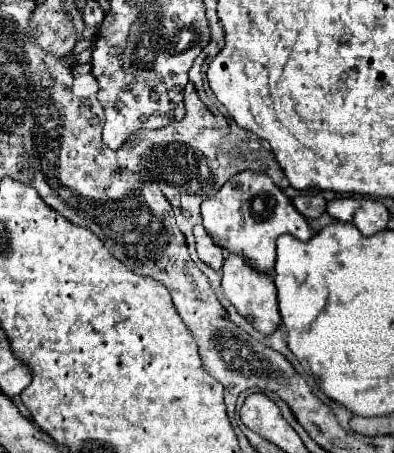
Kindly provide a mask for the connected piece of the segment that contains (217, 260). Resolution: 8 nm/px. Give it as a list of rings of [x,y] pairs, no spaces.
[[[197,225],[193,229],[193,235],[195,235],[195,245],[197,245],[199,259],[205,261],[205,263],[209,263],[215,271],[219,271],[223,267],[223,261],[225,261],[223,249],[213,243],[213,239],[207,235],[207,231],[203,229],[203,225]]]

